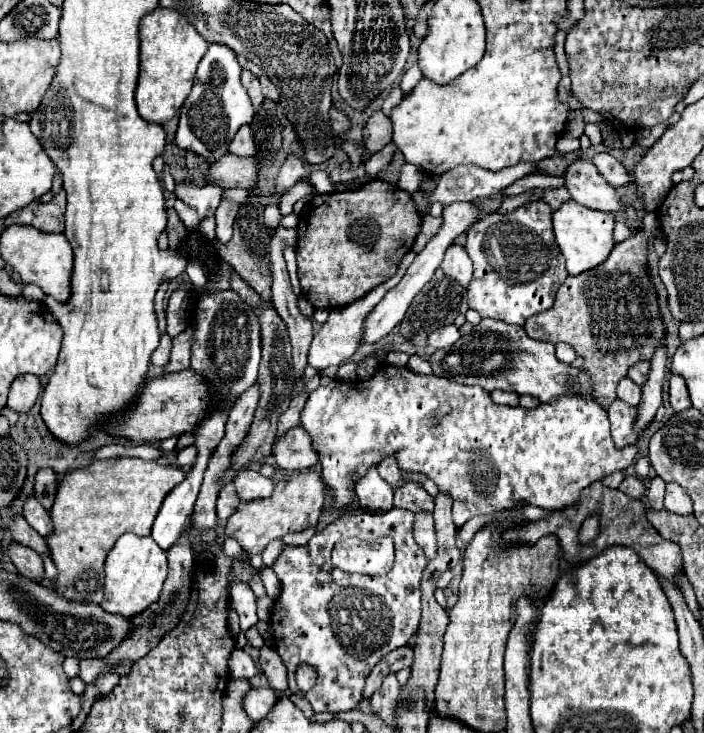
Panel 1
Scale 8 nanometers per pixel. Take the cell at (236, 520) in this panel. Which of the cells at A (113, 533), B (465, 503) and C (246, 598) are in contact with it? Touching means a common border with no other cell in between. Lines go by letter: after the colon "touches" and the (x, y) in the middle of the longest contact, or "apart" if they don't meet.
A: apart
B: touches (325, 482)
C: apart

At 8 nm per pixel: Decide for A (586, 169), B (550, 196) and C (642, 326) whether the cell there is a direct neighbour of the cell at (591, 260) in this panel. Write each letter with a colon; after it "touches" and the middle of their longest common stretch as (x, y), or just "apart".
A: touches (591, 207)
B: touches (561, 203)
C: touches (594, 266)

